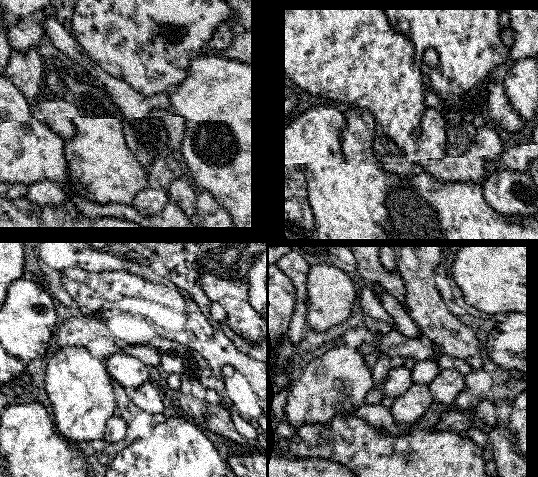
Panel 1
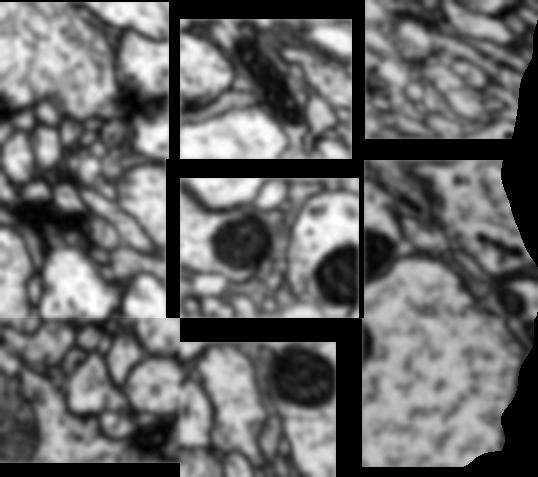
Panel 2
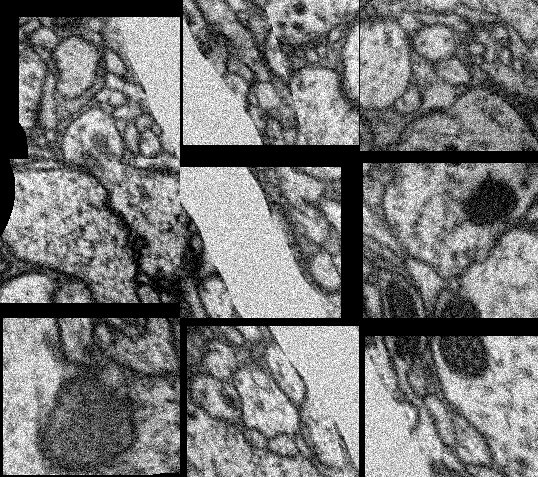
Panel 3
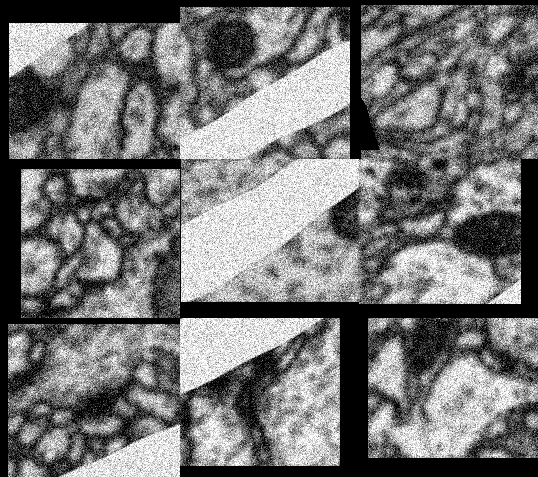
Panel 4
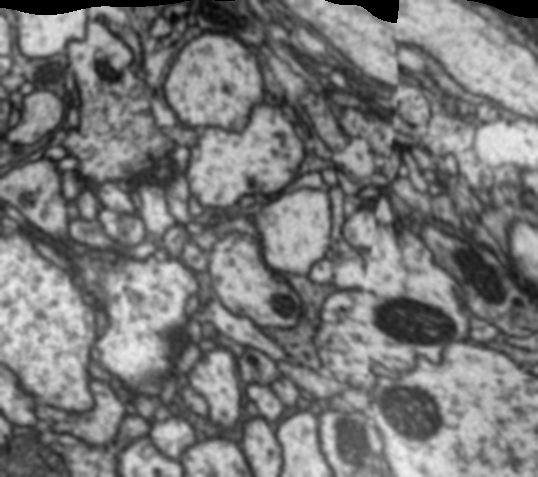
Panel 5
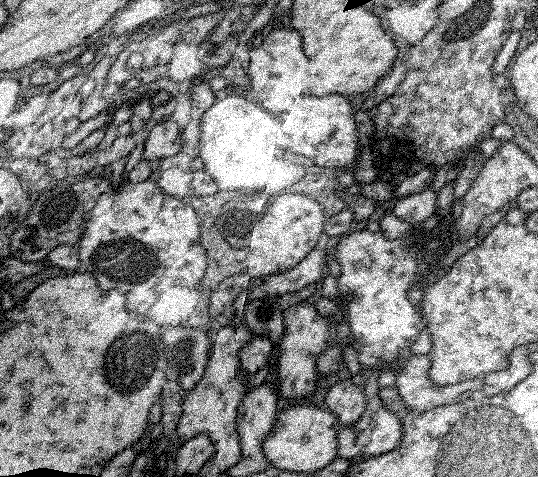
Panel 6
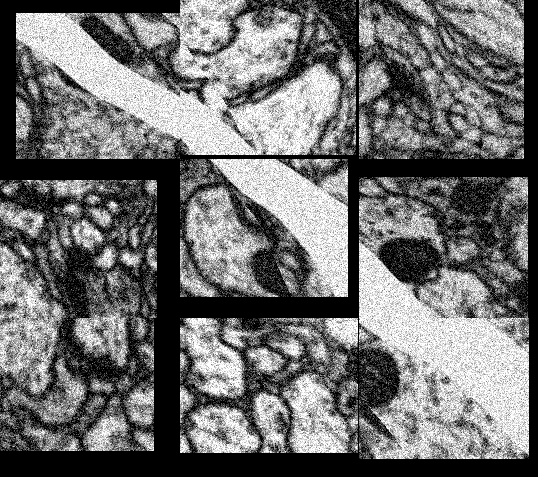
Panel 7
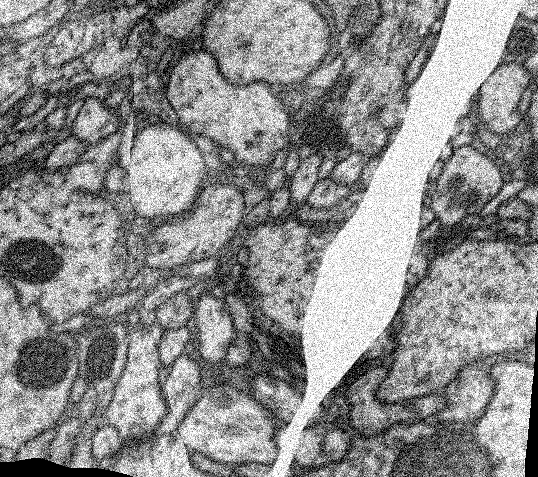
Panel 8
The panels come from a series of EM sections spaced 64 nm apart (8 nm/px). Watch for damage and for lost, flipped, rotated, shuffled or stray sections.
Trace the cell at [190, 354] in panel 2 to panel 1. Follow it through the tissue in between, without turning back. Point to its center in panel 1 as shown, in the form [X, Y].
[26, 70]

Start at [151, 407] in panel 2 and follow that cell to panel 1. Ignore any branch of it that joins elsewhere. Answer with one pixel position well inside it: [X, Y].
[27, 148]

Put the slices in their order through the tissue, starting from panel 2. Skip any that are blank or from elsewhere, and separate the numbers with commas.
2, 4, 7, 6, 5, 8, 3, 1

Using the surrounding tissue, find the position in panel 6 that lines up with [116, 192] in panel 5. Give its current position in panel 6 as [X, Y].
[424, 168]

